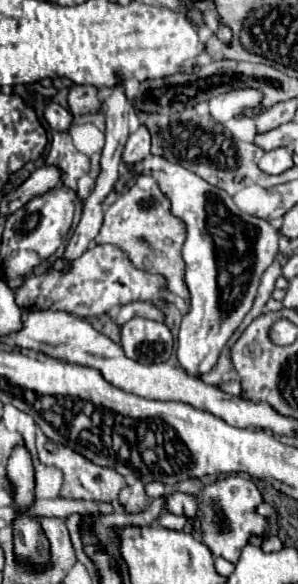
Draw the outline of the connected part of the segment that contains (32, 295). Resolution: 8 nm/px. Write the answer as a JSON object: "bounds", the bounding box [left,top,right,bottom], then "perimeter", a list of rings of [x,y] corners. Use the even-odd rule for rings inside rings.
{"bounds":[16,245,164,317],"perimeter":[[[96,245],[78,261],[72,261],[70,271],[62,271],[54,265],[44,275],[26,277],[24,285],[16,293],[16,303],[22,311],[52,309],[66,311],[76,317],[98,317],[132,301],[156,303],[162,299],[164,291],[164,277],[136,269],[120,249],[114,249],[114,245]]]}

